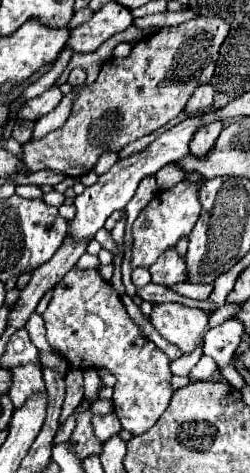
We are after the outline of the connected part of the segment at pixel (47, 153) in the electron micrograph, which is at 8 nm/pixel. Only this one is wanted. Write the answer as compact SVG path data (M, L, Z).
M196 17L176 27L164 27L156 35L146 35L140 43L132 47L132 53L126 59L116 59L116 57L108 59L102 65L98 79L92 85L86 85L78 91L66 123L38 141L24 143L26 171L34 173L40 169L50 169L56 173L64 173L68 177L82 177L94 169L102 153L120 151L128 143L156 131L158 127L178 117L184 111L192 91L200 83L210 83L220 45L226 39L228 31L230 31L230 25L220 17Z

